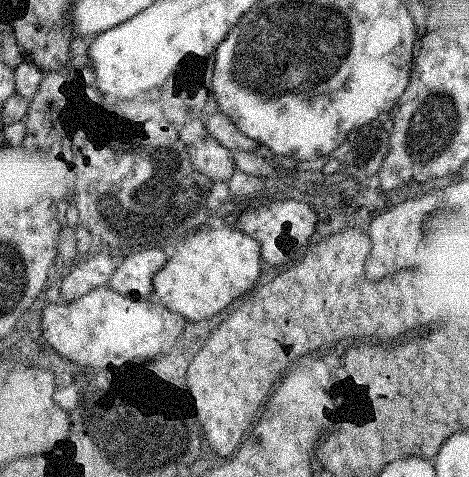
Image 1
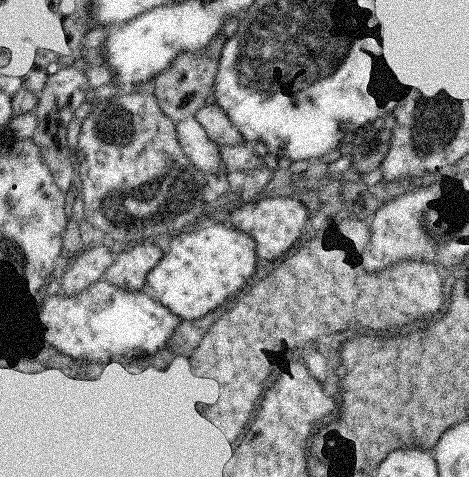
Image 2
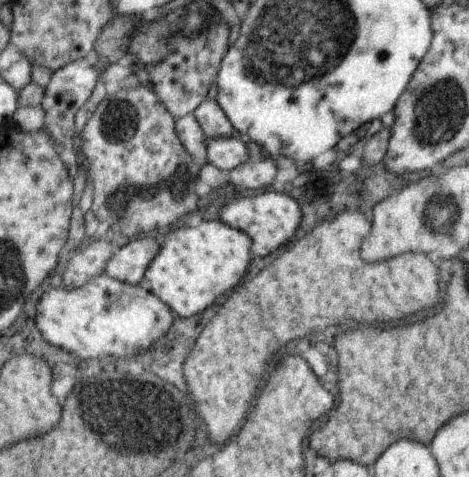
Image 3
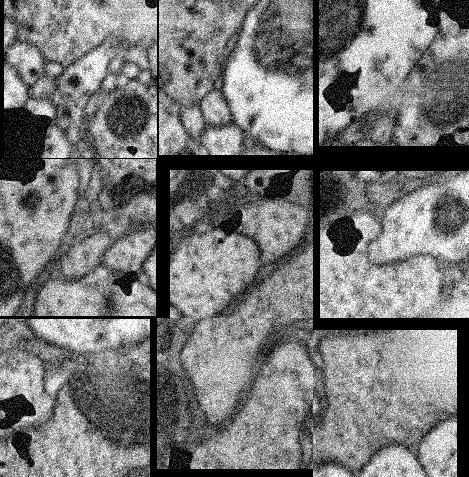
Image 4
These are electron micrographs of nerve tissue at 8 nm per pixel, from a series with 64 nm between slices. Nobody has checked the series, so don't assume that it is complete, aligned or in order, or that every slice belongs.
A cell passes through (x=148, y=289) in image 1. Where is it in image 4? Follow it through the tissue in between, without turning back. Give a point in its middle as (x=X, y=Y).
(x=129, y=254)

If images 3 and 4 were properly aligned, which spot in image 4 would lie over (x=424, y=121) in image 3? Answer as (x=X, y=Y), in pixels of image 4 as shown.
(x=430, y=108)

